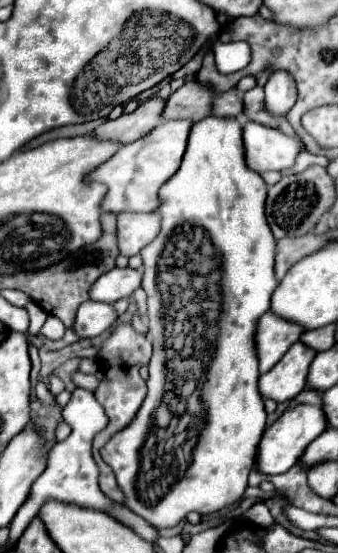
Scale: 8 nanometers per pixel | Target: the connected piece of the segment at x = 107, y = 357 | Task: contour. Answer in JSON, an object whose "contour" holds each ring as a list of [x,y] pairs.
{"contour":[[[118,325],[112,335],[104,341],[102,349],[100,349],[100,359],[104,361],[104,369],[106,369],[106,375],[108,379],[104,379],[98,389],[96,389],[96,401],[104,407],[106,411],[106,417],[108,417],[108,425],[94,437],[94,459],[100,467],[100,489],[102,493],[112,499],[114,503],[122,503],[124,505],[124,493],[120,491],[118,483],[116,483],[116,477],[112,473],[112,469],[102,461],[100,457],[100,449],[110,441],[112,435],[116,435],[118,431],[122,431],[124,427],[128,427],[132,423],[132,419],[136,417],[144,397],[146,397],[146,381],[140,377],[138,369],[142,365],[148,365],[148,359],[152,355],[152,345],[150,341],[144,337],[144,335],[138,335],[132,325]]]}

